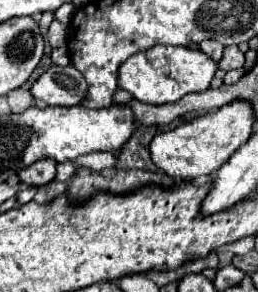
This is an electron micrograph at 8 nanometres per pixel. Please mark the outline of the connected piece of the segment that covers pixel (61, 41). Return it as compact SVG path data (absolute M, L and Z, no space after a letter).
M54 19L49 27L47 38L53 49L66 45L68 40L66 26Z

